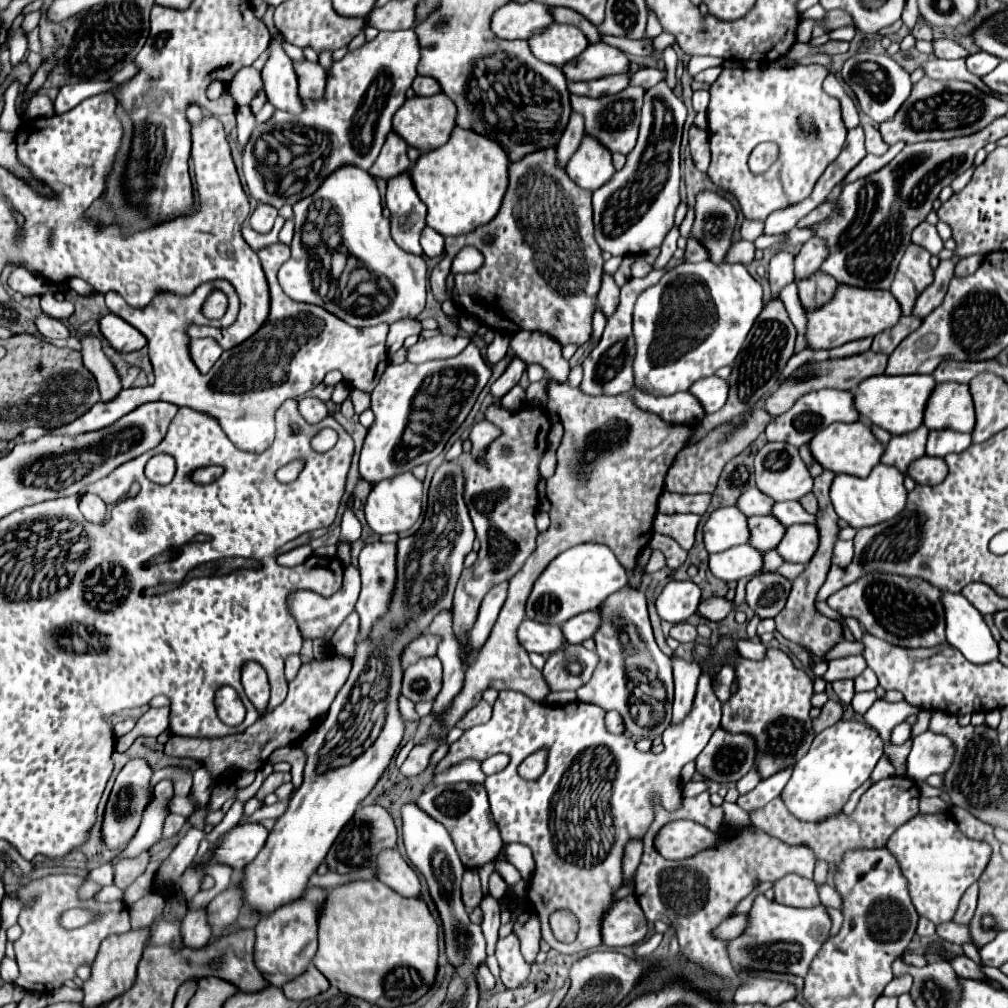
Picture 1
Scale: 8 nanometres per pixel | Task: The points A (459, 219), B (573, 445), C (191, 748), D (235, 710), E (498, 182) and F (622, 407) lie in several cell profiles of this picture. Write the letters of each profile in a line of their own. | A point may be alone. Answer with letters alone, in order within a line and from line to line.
A E
B F
C
D

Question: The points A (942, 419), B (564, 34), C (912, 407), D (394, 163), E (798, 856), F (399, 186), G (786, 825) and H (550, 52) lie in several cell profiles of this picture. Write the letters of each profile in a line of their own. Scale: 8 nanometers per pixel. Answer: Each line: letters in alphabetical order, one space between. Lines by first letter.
A
B H
C
D
E
F
G

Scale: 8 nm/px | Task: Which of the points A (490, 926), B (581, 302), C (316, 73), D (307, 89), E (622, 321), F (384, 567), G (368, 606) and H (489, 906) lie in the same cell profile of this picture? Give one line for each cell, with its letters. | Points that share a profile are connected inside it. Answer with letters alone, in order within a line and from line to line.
A H
B
C D
E
F G

